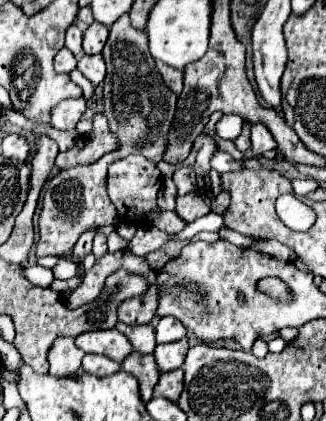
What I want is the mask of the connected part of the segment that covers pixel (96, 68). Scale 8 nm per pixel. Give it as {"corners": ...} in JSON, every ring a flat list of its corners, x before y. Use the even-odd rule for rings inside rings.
{"corners":[[96,54,96,56,82,56,80,60,78,60,78,70,94,84,94,86,98,86,102,80,104,80,104,76,106,76,106,64,104,64,104,58,100,56,100,54]]}

